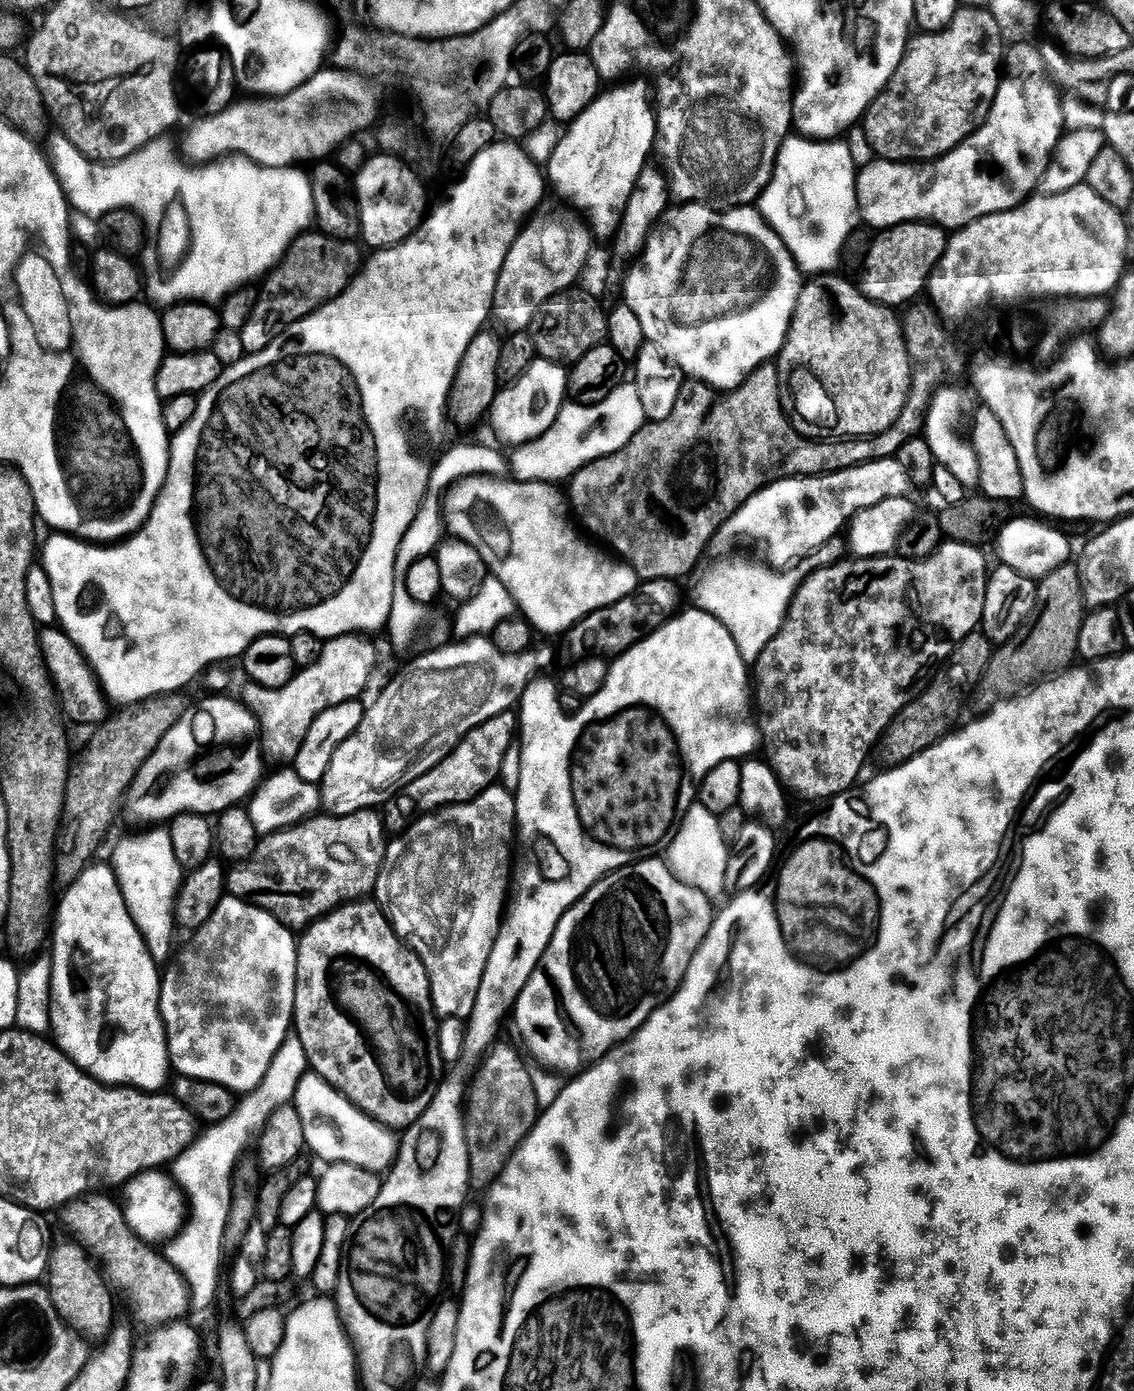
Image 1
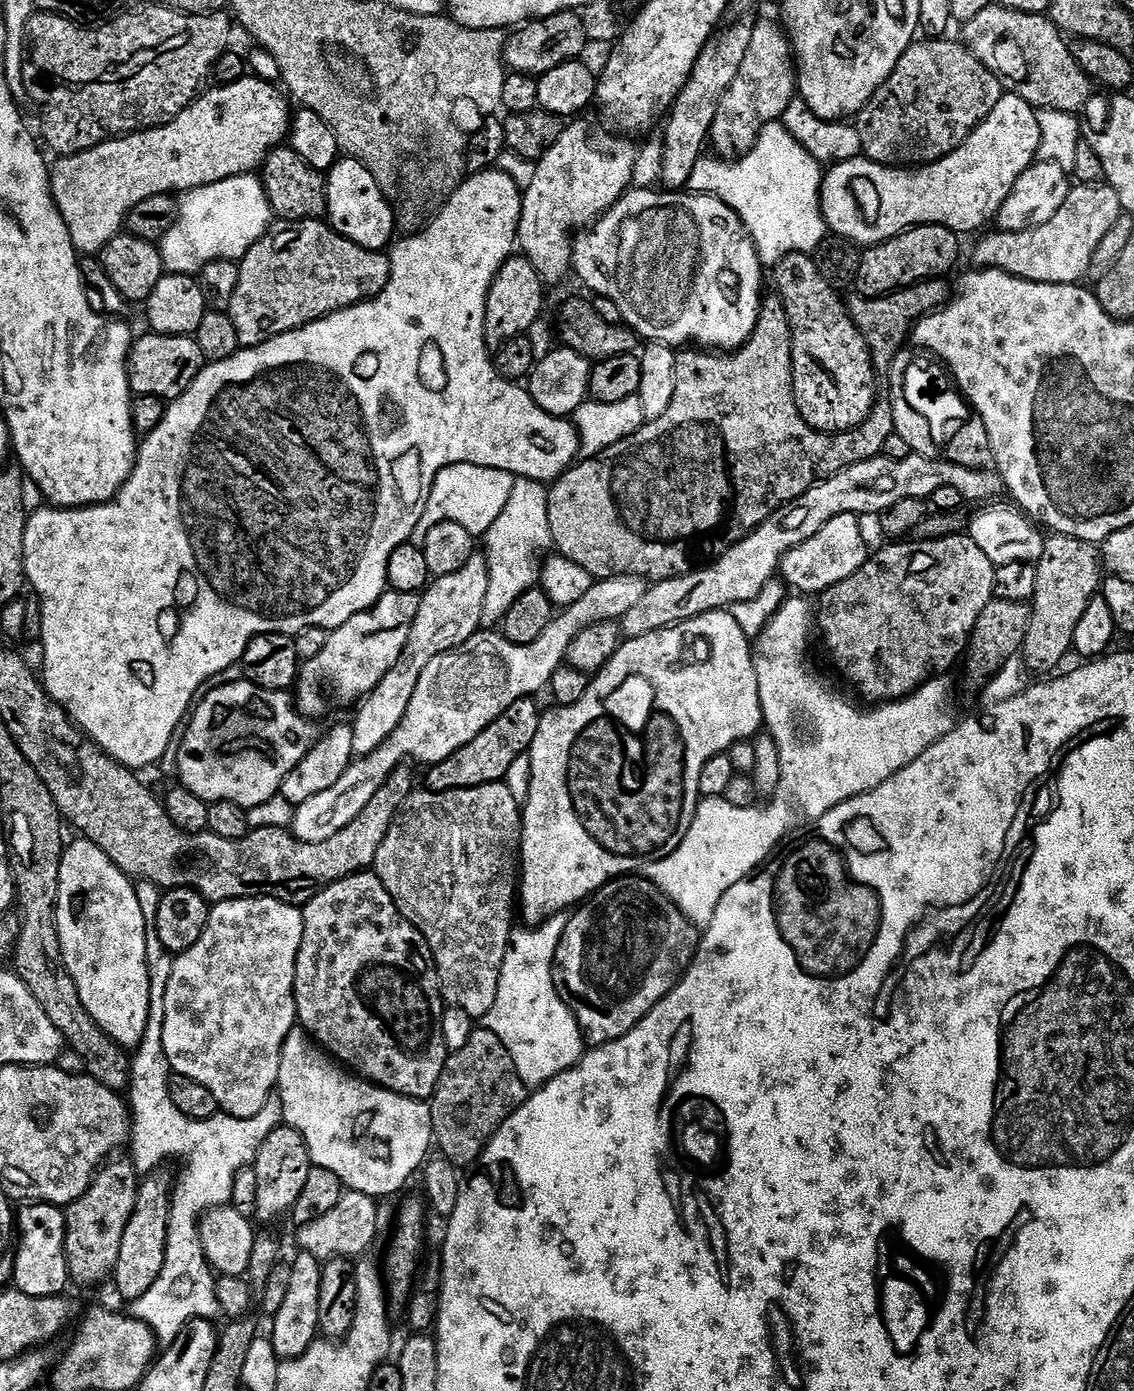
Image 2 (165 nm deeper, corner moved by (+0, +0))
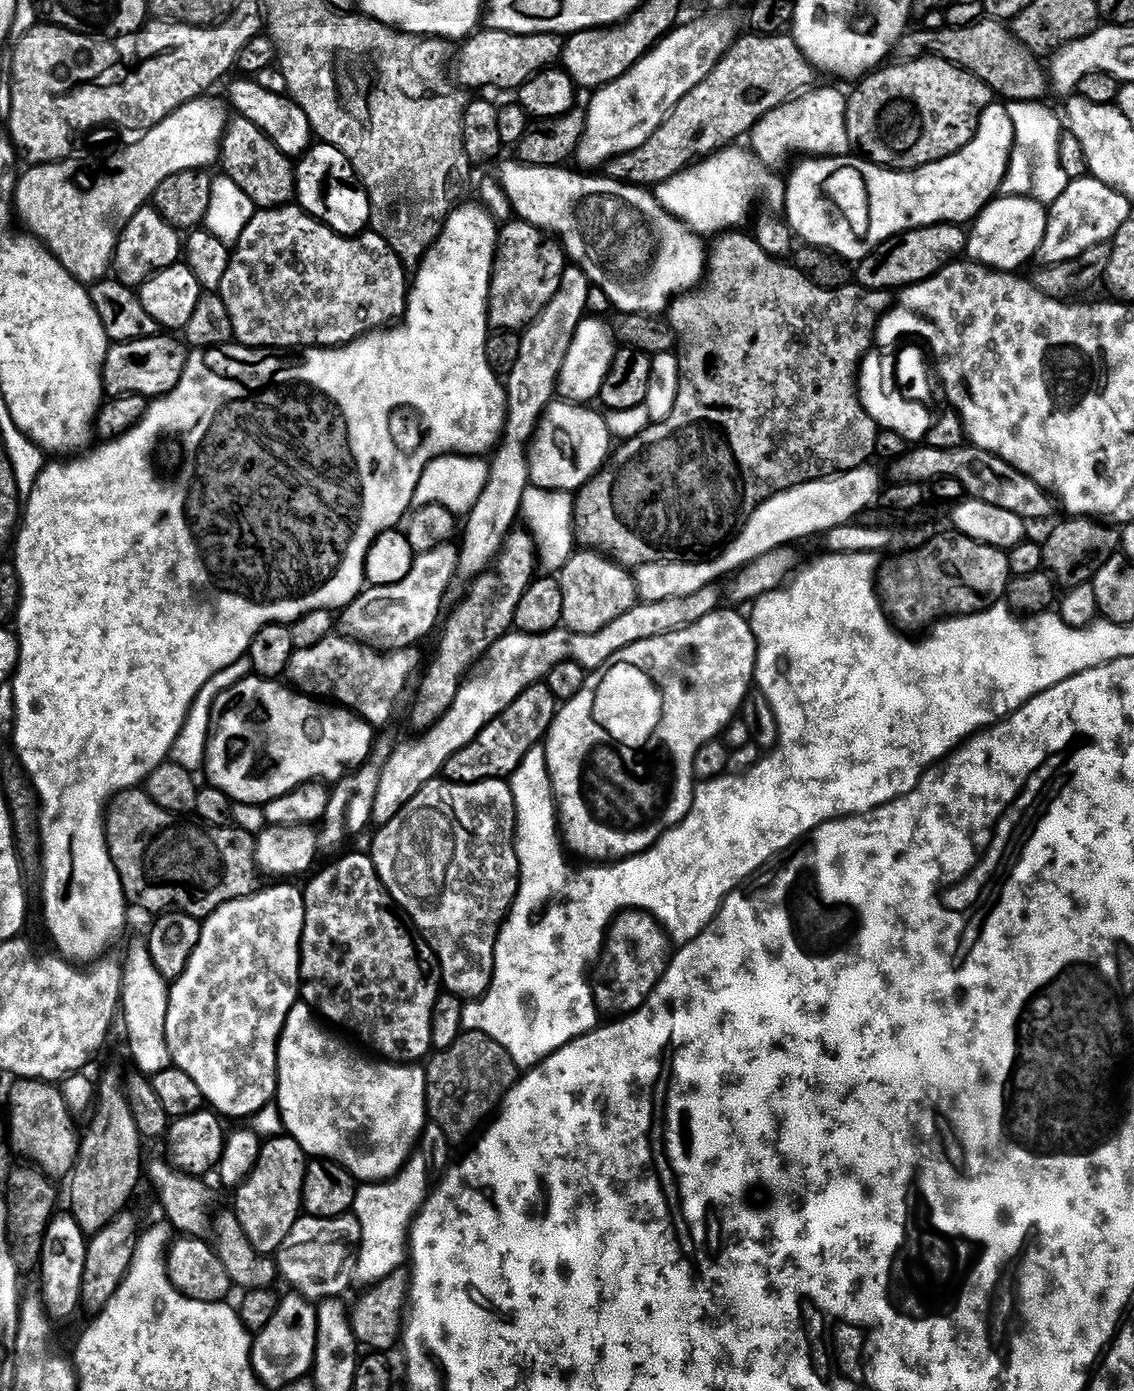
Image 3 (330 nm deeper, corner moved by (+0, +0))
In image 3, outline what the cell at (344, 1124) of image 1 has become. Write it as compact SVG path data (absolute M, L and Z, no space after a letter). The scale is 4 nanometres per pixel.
M297 1002L290 1010L286 1018L286 1026L280 1035L280 1045L278 1046L278 1070L276 1071L276 1098L275 1107L280 1107L280 1120L284 1123L283 1131L287 1135L296 1139L299 1146L304 1151L304 1155L309 1158L319 1158L322 1160L333 1160L346 1169L351 1176L356 1177L360 1182L385 1182L390 1181L405 1167L409 1160L417 1151L421 1143L424 1131L429 1127L430 1117L428 1115L428 1080L423 1067L409 1066L406 1064L394 1064L391 1062L376 1062L371 1064L368 1060L363 1060L356 1052L351 1052L340 1040L335 1040L329 1029L323 1023L316 1024L317 1013L309 1004Z

